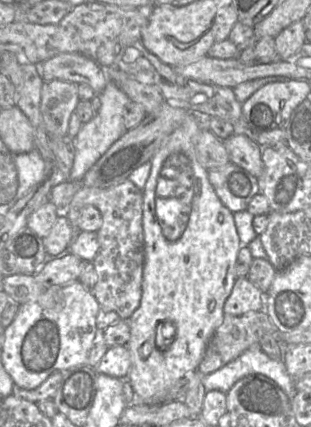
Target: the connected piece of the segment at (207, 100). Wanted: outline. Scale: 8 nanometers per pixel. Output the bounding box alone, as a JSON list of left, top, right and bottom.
[114,41,286,147]

